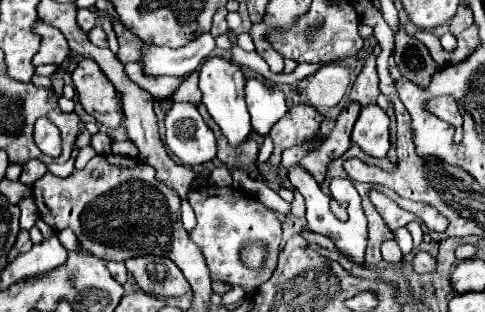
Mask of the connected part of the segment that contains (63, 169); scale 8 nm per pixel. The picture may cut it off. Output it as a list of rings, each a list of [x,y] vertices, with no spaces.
[[[74,148],[74,152],[72,152],[72,156],[70,156],[70,160],[66,162],[66,164],[56,164],[51,163],[47,165],[48,171],[52,172],[52,174],[56,174],[56,176],[68,176],[72,170],[74,170],[74,160],[76,160],[76,156],[78,156],[78,148]]]

